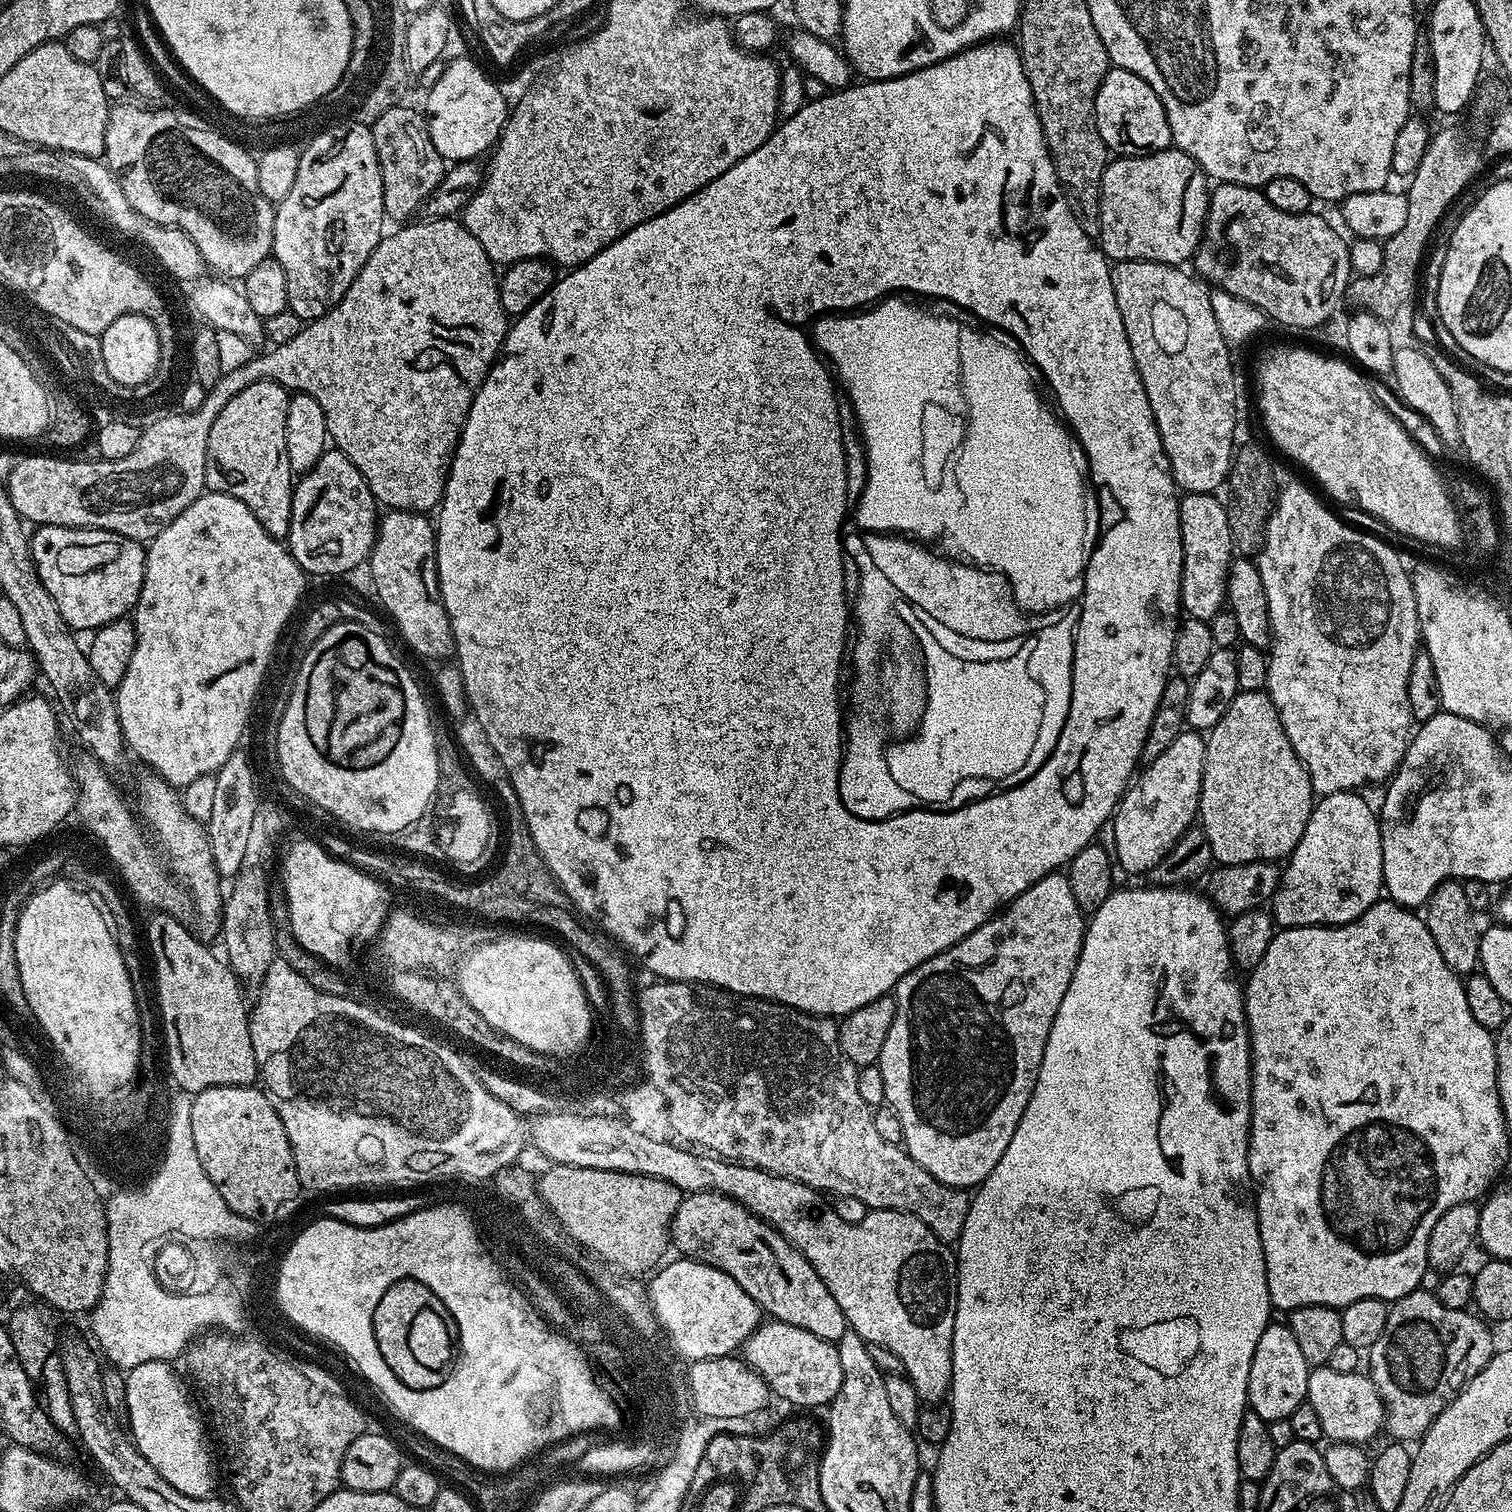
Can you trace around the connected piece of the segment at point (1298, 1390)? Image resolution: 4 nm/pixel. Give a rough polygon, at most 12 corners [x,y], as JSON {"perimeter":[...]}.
{"perimeter":[[1269,1323],[1248,1402],[1269,1422],[1305,1403],[1310,1371],[1287,1323]]}

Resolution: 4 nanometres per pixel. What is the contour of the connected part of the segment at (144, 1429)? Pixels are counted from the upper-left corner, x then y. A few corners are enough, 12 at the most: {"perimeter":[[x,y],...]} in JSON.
{"perimeter":[[171,1363],[127,1373],[130,1440],[174,1490],[212,1496],[206,1424]]}

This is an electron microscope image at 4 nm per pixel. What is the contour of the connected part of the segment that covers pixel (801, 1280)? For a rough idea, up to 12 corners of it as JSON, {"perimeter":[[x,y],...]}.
{"perimeter":[[721,1192],[685,1195],[670,1240],[773,1321],[831,1342],[842,1310],[778,1229]]}

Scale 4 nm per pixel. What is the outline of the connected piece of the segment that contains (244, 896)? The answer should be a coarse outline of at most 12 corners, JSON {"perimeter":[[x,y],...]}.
{"perimeter":[[239,869],[221,939],[232,971],[261,979],[276,956],[267,873]]}

